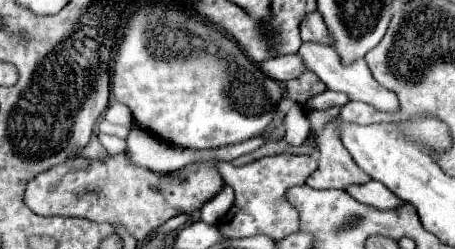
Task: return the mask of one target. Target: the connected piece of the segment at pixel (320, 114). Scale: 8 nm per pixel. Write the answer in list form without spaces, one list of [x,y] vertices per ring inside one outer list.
[[[333,107],[327,110],[313,110],[308,113],[307,117],[311,124],[311,135],[319,135],[321,128],[326,126],[331,120],[340,114],[340,107]]]

